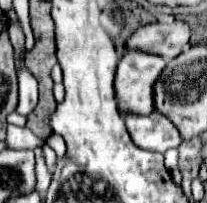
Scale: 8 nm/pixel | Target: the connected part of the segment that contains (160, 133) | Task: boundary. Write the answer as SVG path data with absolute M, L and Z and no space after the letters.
M151 112L149 116L127 116L125 124L137 148L163 154L165 150L177 148L181 144L177 128L159 112Z

